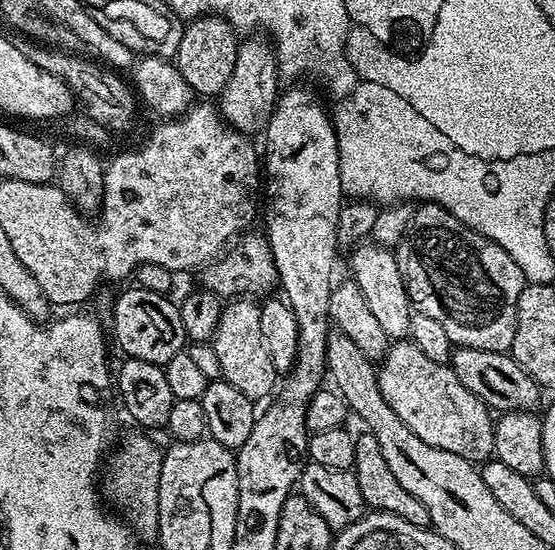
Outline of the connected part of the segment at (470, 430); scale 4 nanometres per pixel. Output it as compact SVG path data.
M395 341L388 346L387 354L381 360L377 371L381 397L389 401L389 409L421 437L428 445L437 445L437 449L445 449L449 453L457 453L457 457L465 457L472 461L487 461L492 458L495 449L495 424L492 412L486 403L481 402L453 373L453 369L446 363L432 361L425 357L421 349L410 341Z

